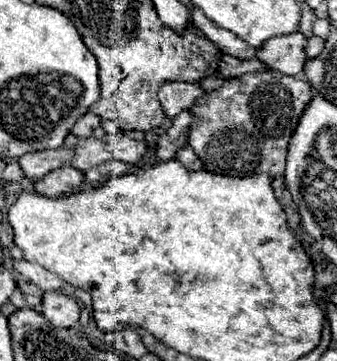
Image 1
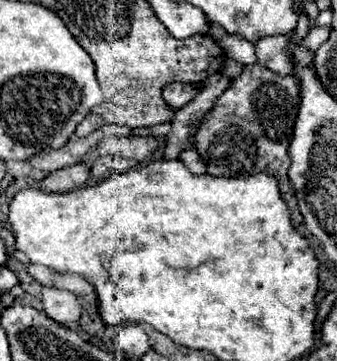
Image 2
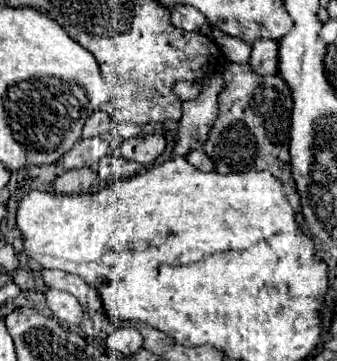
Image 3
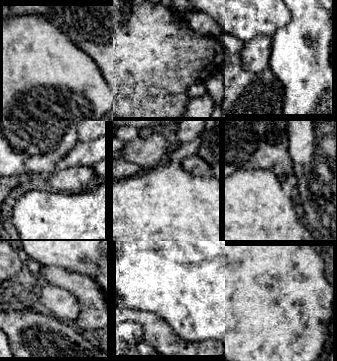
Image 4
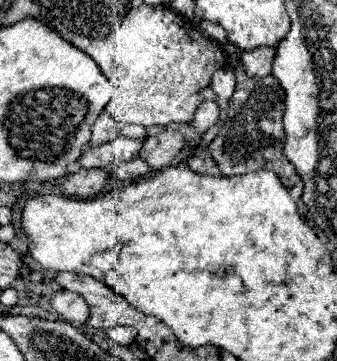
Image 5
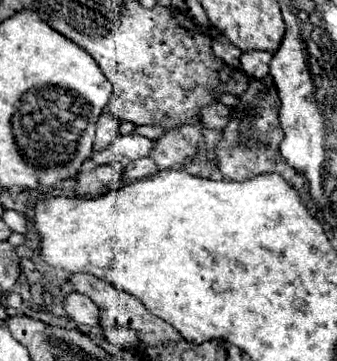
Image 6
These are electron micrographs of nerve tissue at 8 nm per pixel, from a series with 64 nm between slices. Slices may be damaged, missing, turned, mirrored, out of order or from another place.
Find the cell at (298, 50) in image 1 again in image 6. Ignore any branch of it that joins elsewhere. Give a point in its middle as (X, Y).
(255, 65)

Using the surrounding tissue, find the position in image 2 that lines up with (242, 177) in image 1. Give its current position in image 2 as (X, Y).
(241, 180)

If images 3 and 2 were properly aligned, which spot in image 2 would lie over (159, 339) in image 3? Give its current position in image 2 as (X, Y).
(160, 338)

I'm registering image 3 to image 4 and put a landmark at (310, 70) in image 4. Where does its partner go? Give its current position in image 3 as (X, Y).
(313, 78)

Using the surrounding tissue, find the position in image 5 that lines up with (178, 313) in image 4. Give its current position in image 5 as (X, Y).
(173, 321)

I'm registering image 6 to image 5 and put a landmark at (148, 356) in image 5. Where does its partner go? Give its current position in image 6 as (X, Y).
(150, 359)

